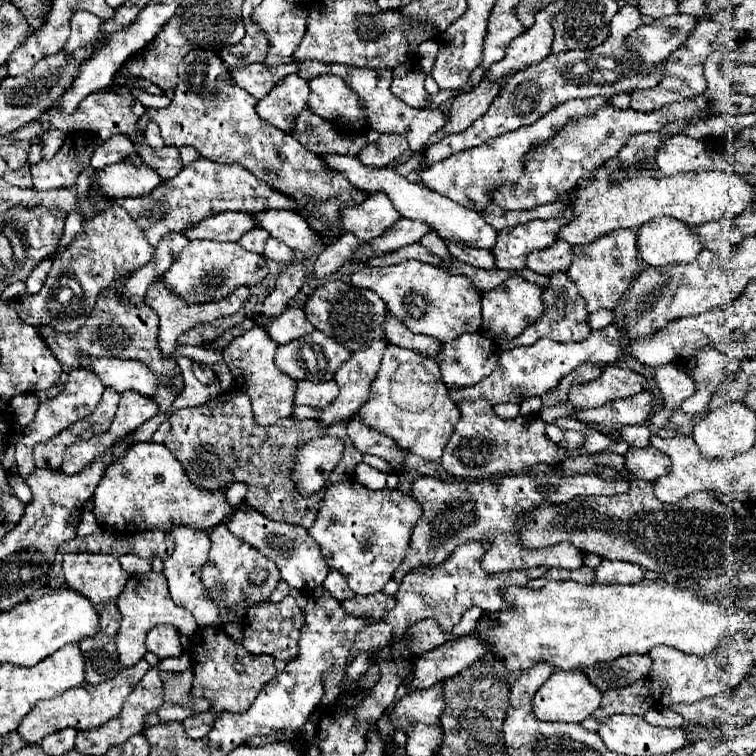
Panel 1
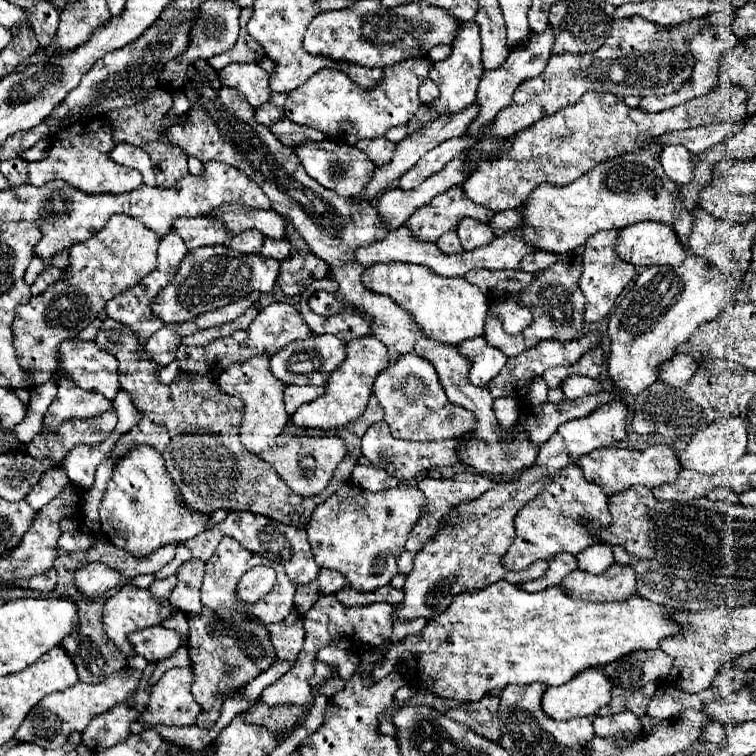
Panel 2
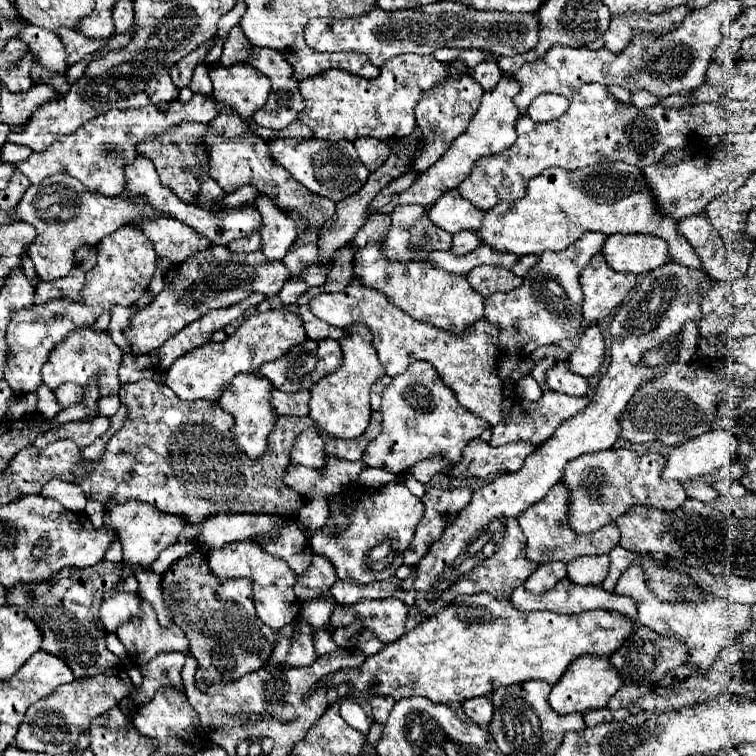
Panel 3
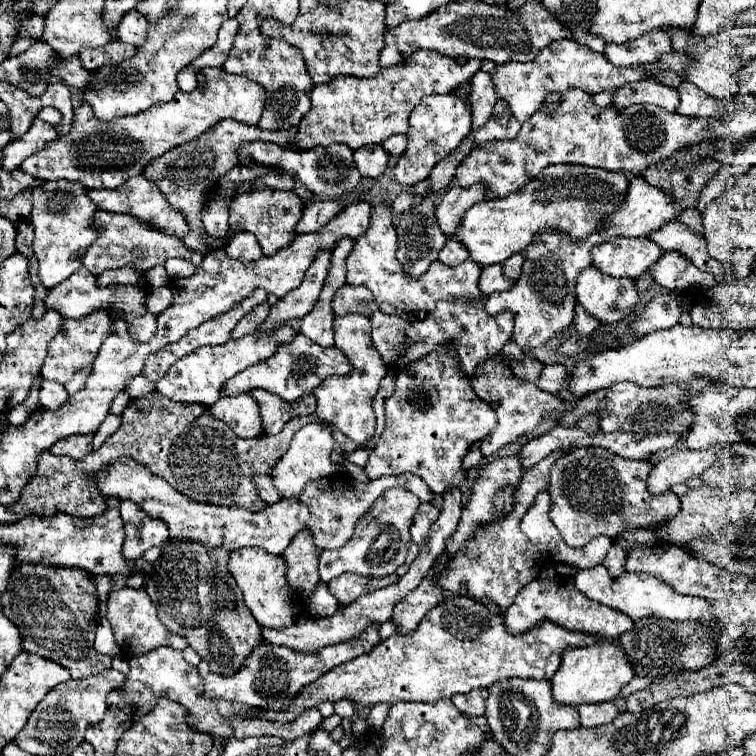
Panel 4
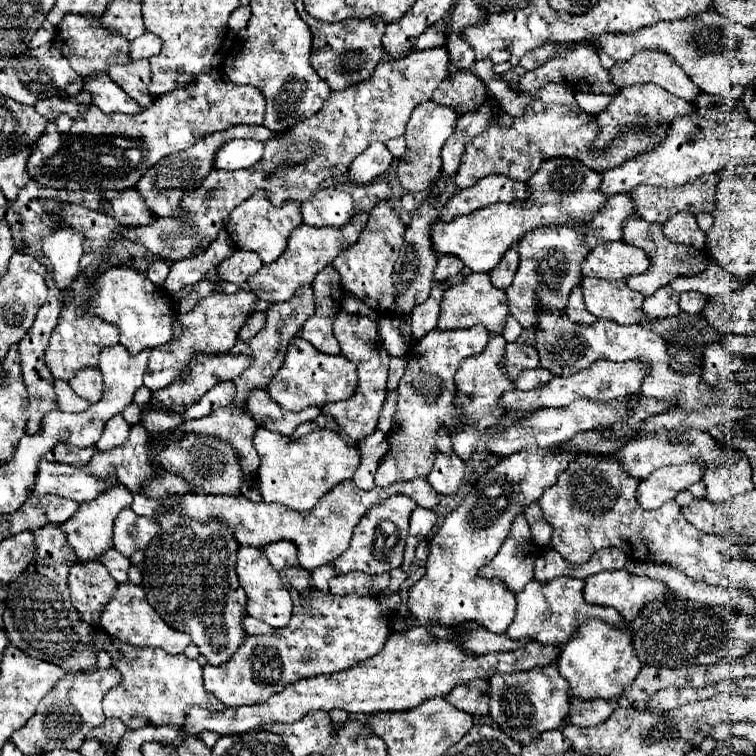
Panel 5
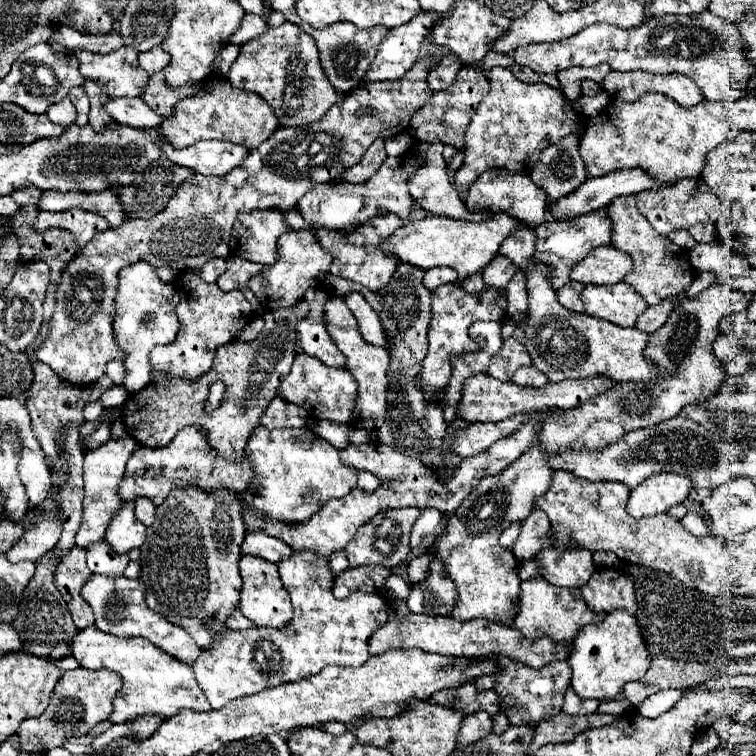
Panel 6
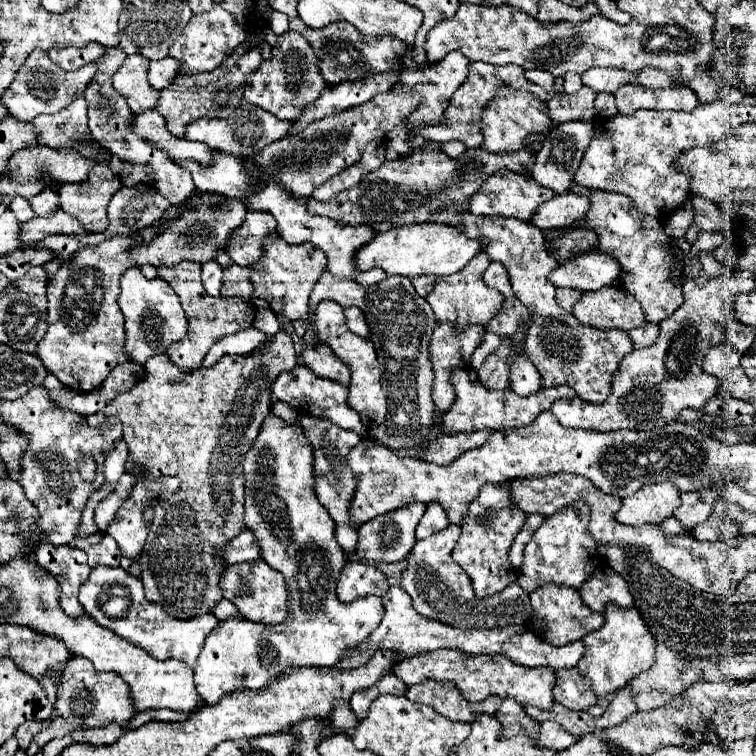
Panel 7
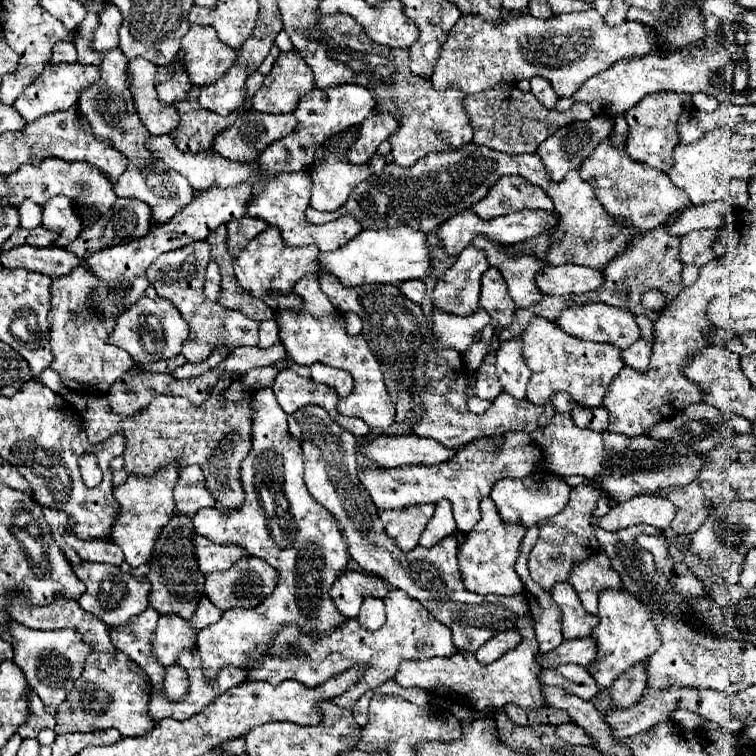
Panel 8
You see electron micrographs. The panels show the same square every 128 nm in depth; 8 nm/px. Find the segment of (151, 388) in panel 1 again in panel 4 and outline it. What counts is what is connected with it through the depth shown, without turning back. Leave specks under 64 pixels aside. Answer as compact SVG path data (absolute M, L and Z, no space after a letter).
M94 312L80 320L64 320L64 326L60 328L60 332L48 342L48 354L46 354L44 366L40 368L42 378L66 384L74 372L78 372L94 362L102 340L110 332L112 332L112 318L108 312Z

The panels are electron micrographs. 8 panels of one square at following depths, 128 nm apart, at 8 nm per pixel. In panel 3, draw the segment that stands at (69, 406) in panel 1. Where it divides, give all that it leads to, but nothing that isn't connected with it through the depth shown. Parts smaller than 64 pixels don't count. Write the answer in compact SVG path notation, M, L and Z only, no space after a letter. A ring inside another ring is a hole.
M66 382L56 390L56 398L58 398L60 408L68 408L68 406L80 402L80 398L82 398L82 388L80 388L78 384ZM108 394L108 396L104 396L104 398L100 398L100 402L98 402L98 410L100 410L100 416L114 416L116 414L116 410L120 408L120 398L118 398L118 394Z

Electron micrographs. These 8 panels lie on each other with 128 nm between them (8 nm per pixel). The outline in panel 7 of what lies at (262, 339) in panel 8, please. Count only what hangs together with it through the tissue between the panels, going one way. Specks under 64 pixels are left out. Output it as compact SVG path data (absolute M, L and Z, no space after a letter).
M258 308L255 314L254 327L270 338L280 330L280 323L272 310Z

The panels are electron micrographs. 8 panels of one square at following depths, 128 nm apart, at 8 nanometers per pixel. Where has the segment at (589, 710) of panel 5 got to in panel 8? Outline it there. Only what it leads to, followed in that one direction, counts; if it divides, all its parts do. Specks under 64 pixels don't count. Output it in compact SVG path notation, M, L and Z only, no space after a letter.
M556 666L556 668L542 668L540 682L546 686L558 686L568 690L570 694L580 696L582 700L590 700L598 694L598 686L592 680L590 672L582 666Z

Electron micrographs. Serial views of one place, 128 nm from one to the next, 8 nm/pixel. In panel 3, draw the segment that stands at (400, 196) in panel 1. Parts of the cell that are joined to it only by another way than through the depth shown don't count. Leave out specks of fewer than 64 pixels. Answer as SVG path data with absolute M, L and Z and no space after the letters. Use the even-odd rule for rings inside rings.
M276 138L276 140L268 140L268 150L272 160L284 166L310 192L316 192L318 196L330 198L334 202L356 194L366 184L368 170L358 160L358 152L352 142L346 142L346 140L330 142L330 140L316 140L316 138L308 138L308 140ZM470 230L458 232L452 238L452 254L458 254L458 256L464 256L464 254L476 250L478 246L480 246L480 238L476 232L470 232Z

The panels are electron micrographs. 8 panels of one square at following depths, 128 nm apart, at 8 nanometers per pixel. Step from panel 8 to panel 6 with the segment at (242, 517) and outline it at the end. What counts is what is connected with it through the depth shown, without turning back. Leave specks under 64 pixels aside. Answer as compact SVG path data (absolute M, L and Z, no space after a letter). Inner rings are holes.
M258 426L246 446L252 460L254 480L244 490L242 500L278 522L304 522L316 514L330 498L342 498L356 486L356 472L340 462L340 452L312 428L268 430ZM292 550L292 556L278 562L278 572L292 598L294 618L284 628L250 628L244 632L226 628L216 634L212 648L202 650L192 664L196 682L214 710L236 698L304 680L330 664L362 666L370 658L368 638L386 624L388 604L379 593L355 592L344 600L332 594L332 568L324 556Z

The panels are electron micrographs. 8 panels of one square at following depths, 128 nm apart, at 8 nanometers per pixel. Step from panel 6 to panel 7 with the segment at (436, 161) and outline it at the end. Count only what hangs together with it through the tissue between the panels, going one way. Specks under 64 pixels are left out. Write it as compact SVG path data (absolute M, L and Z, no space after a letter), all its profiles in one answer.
M462 214L464 234L468 238L480 238L484 242L484 252L492 262L500 262L508 276L516 298L528 308L532 324L526 332L526 356L538 368L542 378L542 388L546 386L570 386L576 396L592 404L602 404L610 394L610 380L618 370L624 356L632 352L632 342L626 332L620 330L596 330L584 328L578 320L556 304L556 288L546 280L546 276L558 266L554 258L542 252L544 234L518 218L486 218L474 214Z

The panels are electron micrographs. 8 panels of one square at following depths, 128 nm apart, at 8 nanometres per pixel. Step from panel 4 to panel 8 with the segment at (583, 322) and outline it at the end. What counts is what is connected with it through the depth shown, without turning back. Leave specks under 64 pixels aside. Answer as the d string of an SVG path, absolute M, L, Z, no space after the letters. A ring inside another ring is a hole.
M677 210L670 215L670 218L664 222L664 226L654 228L650 232L644 232L644 236L640 236L640 240L636 240L636 244L632 244L632 248L628 248L628 252L624 252L624 256L616 256L616 260L612 262L620 262L620 264L612 264L610 266L610 274L614 274L614 268L618 268L616 276L608 280L608 284L600 286L594 292L588 294L580 294L580 296L544 296L540 300L540 304L534 304L532 308L524 308L518 310L512 324L500 334L502 340L520 336L520 332L526 328L526 324L532 320L532 316L542 316L548 322L556 322L556 318L560 316L560 312L564 308L576 306L576 304L592 304L592 302L606 302L610 306L618 306L618 308L628 308L634 314L644 314L646 318L650 318L652 322L658 320L660 312L644 312L644 308L640 308L640 296L644 292L648 292L648 288L658 288L660 292L664 292L664 296L668 296L668 304L672 304L672 300L676 300L678 292L682 290L682 280L680 280L680 272L682 272L683 264L680 264L679 245L681 237L673 236L666 230L666 225L672 222L683 210ZM628 266L638 266L636 268L628 268ZM618 278L618 282L616 282Z

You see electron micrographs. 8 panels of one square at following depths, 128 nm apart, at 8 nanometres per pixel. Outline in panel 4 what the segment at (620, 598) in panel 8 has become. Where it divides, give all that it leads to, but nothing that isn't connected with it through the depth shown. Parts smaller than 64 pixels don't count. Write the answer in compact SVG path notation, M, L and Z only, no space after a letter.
M598 640L592 646L568 648L568 652L562 652L560 668L552 676L552 692L558 704L580 706L580 704L608 702L614 700L632 678L634 678L634 670L628 664L628 658L622 652L620 644L610 640Z

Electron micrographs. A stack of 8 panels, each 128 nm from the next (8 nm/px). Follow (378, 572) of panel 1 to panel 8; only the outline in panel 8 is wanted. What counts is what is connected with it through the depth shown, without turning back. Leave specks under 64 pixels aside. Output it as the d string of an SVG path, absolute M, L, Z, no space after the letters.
M416 504L412 508L396 508L378 512L388 536L402 548L412 550L434 514L434 504Z

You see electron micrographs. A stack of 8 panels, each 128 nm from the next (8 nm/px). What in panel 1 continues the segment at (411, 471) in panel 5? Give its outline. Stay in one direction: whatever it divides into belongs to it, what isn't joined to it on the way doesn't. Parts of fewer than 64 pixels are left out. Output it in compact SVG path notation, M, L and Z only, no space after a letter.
M388 346L372 382L370 400L360 408L360 418L364 424L394 438L406 452L438 460L460 420L460 410L448 398L448 388L440 380L440 368L432 358L400 346Z

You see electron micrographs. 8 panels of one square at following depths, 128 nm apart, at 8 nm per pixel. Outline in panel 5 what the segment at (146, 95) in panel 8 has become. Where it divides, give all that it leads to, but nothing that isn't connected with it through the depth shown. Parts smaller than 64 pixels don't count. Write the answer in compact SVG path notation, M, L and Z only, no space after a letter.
M80 14L64 16L62 24L58 26L54 44L56 48L60 48L60 52L64 52L64 56L70 60L70 66L80 76L108 74L108 68L112 64L130 64L130 56L128 56L130 42L124 40L120 34L106 32L102 28L102 22L96 18L84 18Z

